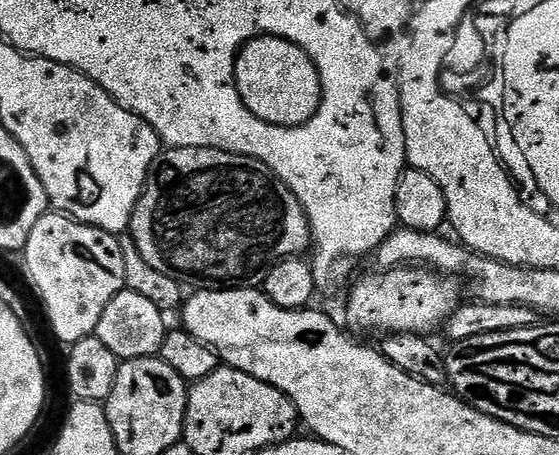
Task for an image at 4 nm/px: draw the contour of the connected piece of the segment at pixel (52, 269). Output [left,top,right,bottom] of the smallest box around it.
[21,211,127,347]

